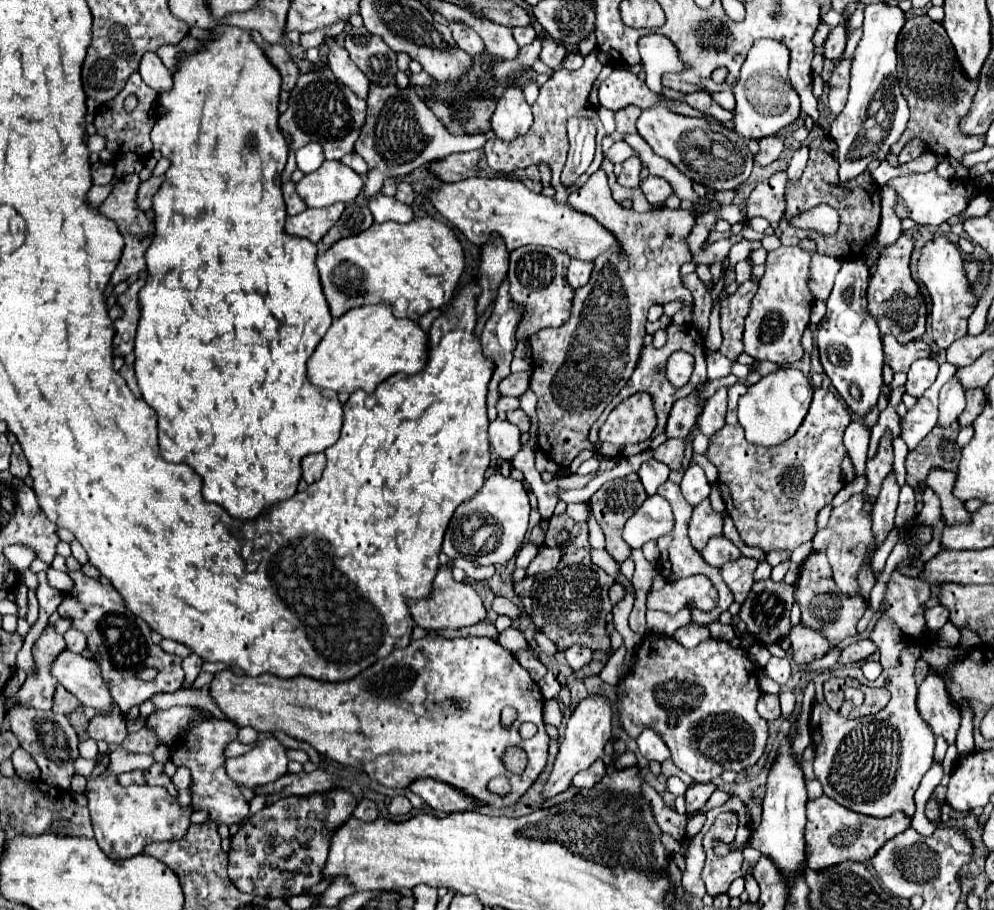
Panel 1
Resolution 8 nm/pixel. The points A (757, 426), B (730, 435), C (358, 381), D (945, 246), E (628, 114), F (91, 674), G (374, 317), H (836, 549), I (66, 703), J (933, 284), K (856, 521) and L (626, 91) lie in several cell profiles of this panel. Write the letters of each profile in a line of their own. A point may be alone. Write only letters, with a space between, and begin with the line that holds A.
A
B
C G
D J
E
F
H K
I
L

